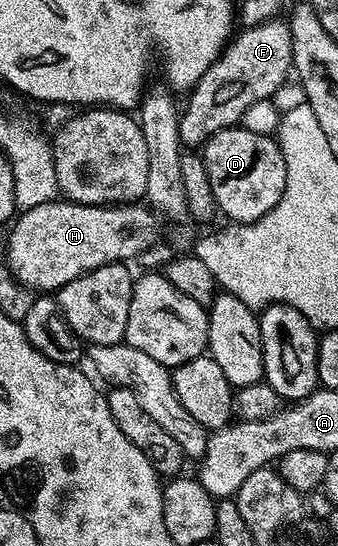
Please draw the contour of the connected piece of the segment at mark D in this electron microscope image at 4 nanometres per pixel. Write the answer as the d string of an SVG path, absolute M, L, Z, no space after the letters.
M240 125L228 127L212 135L199 154L205 160L207 181L211 181L218 212L225 214L226 220L254 223L263 213L279 205L279 197L283 197L287 185L287 165L273 135L251 133L251 129Z

